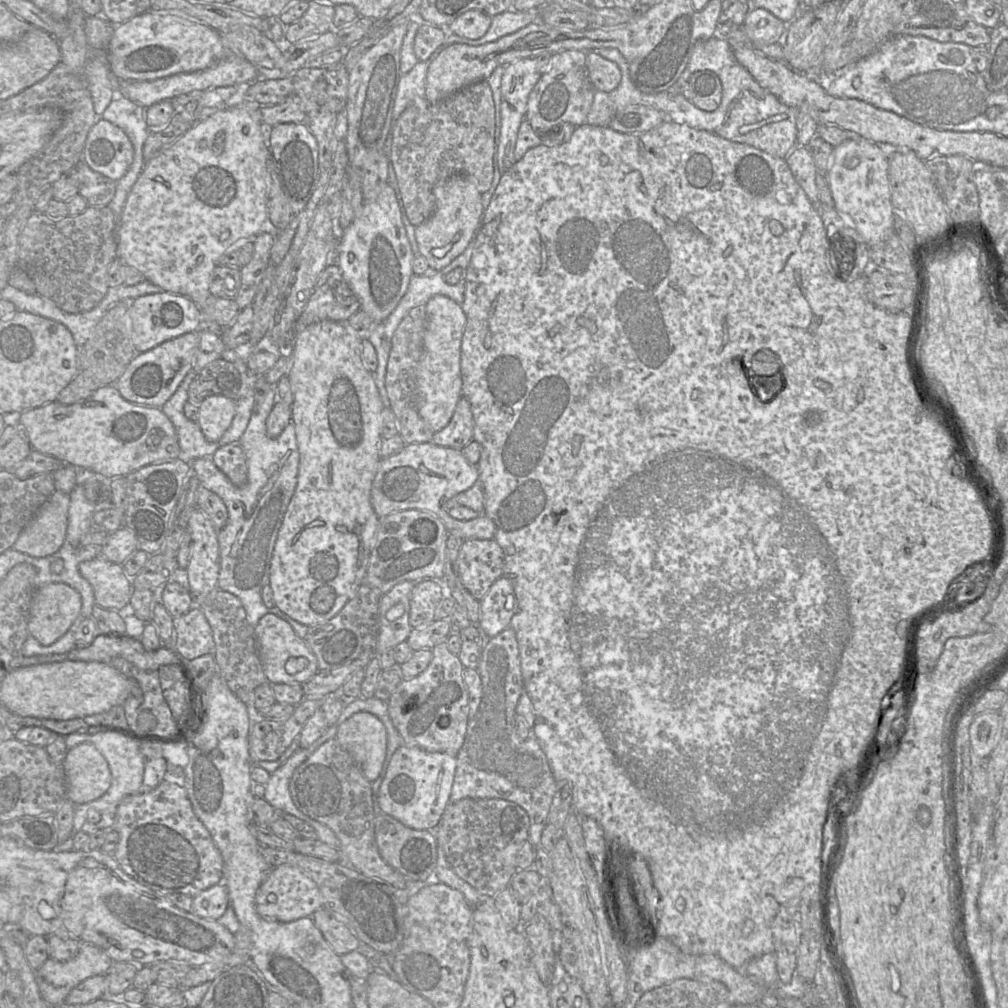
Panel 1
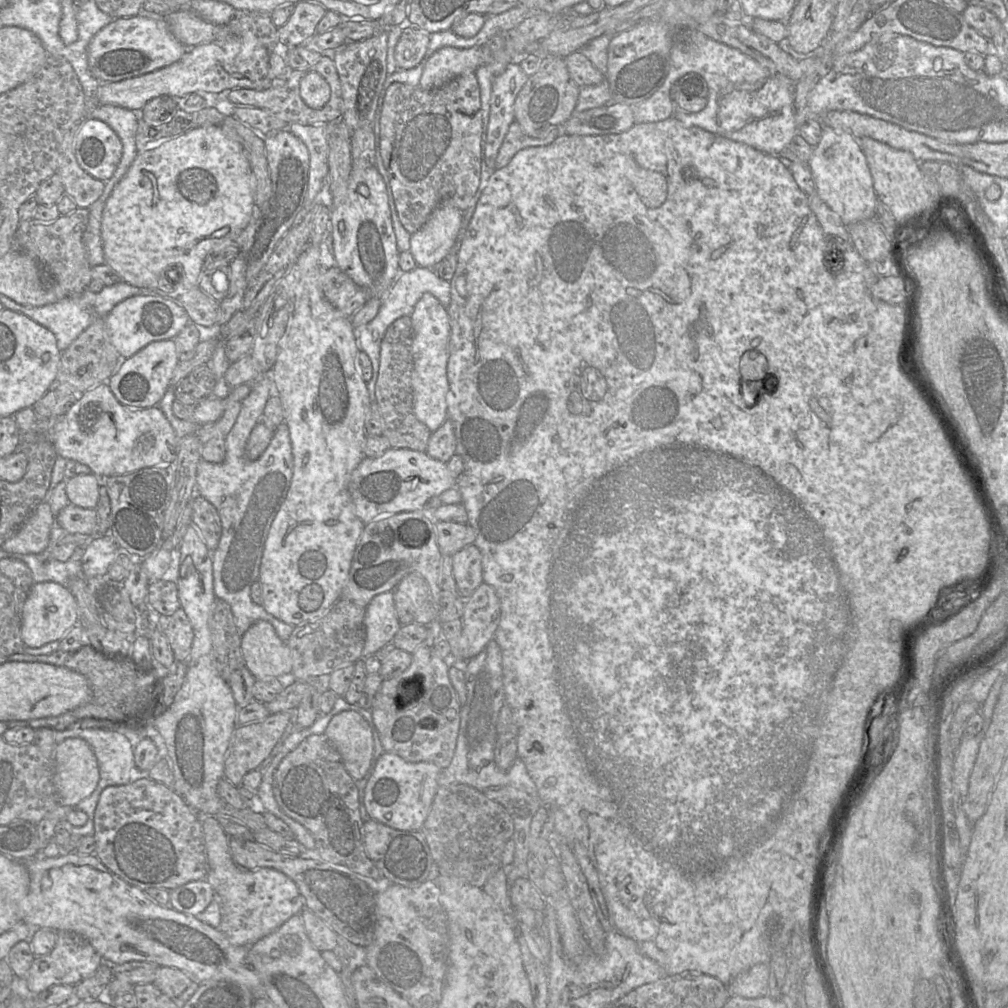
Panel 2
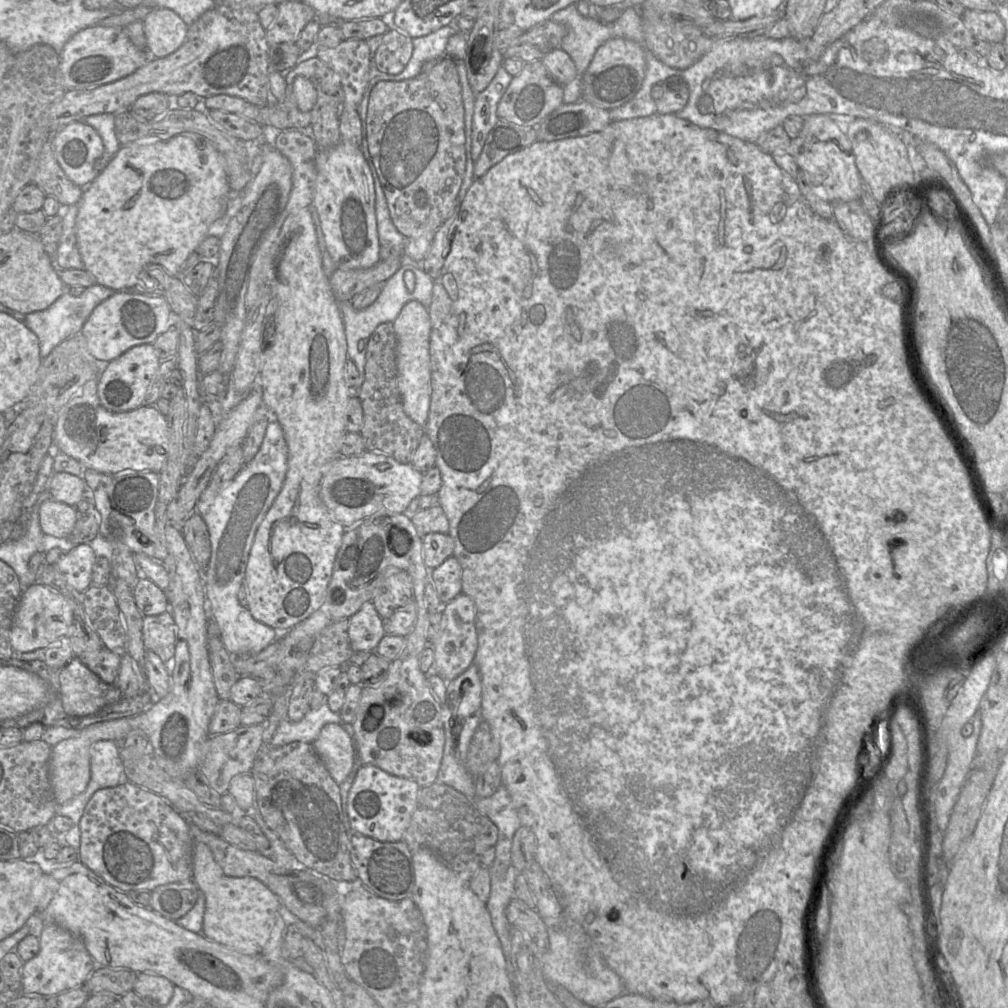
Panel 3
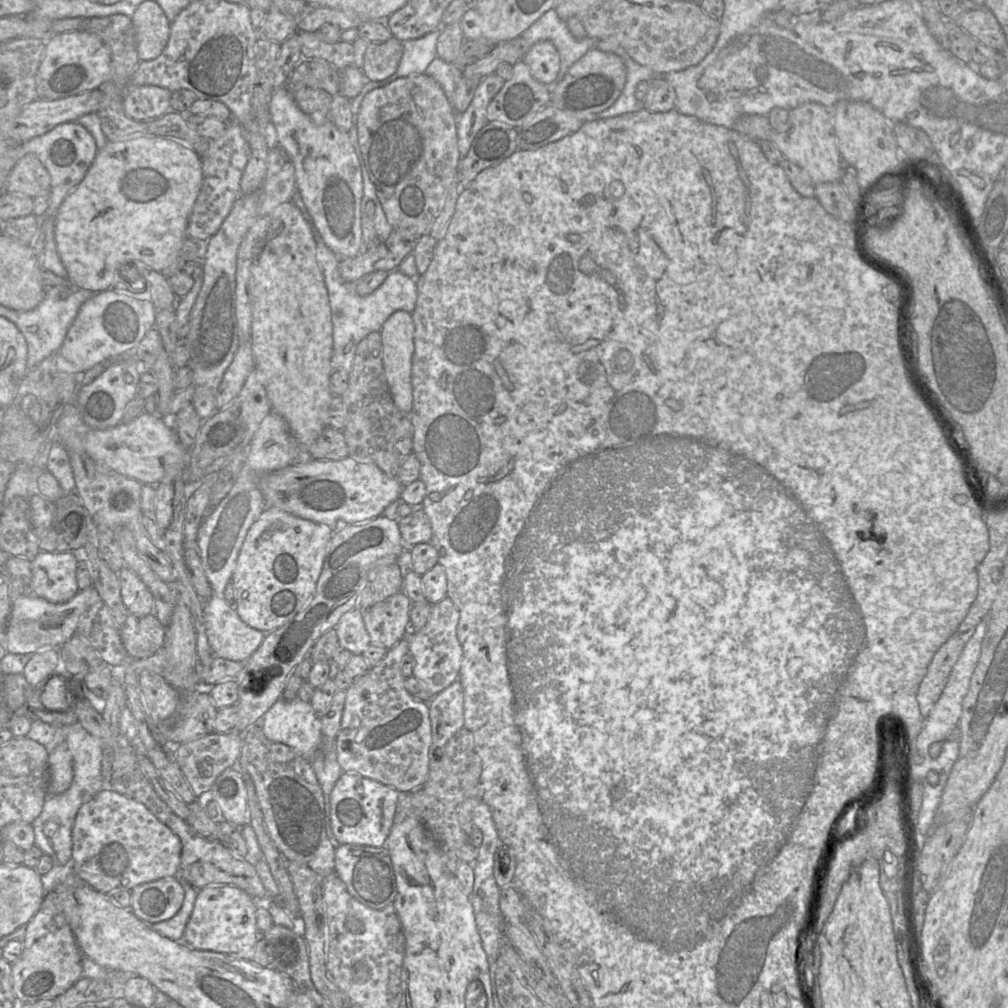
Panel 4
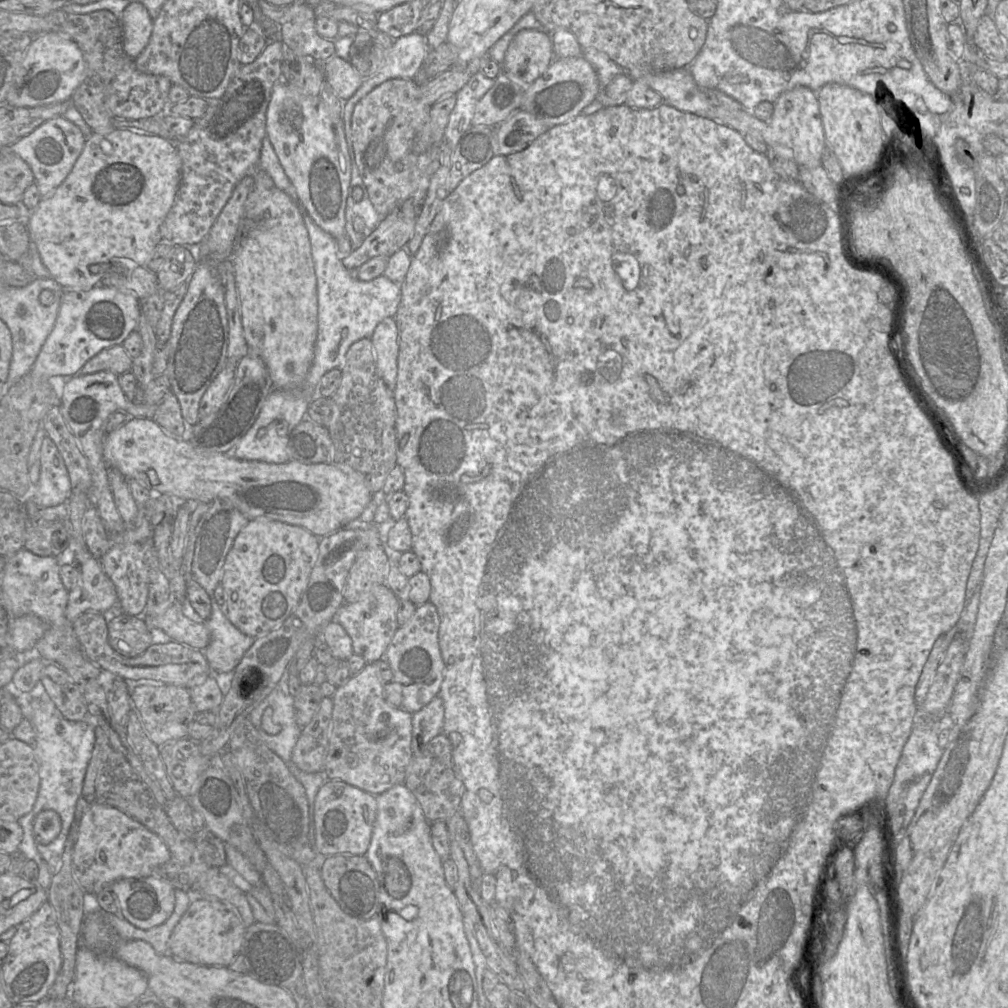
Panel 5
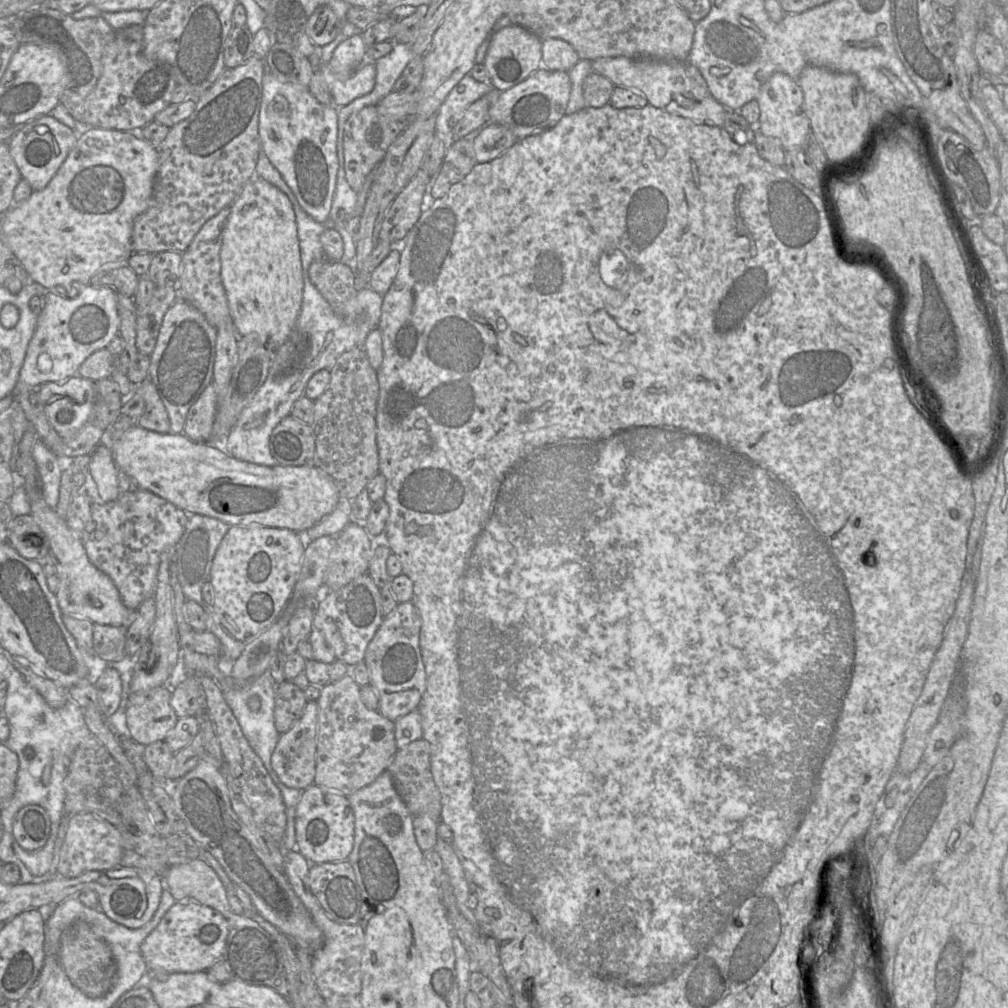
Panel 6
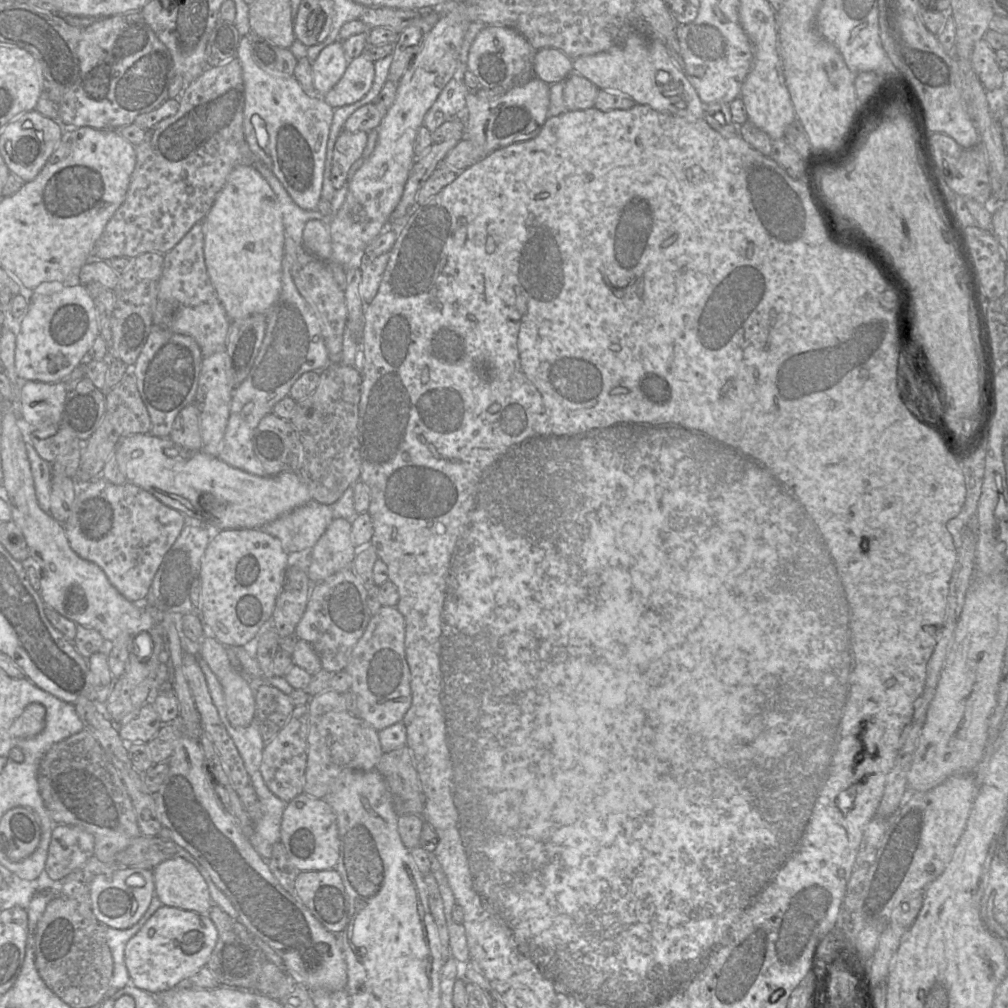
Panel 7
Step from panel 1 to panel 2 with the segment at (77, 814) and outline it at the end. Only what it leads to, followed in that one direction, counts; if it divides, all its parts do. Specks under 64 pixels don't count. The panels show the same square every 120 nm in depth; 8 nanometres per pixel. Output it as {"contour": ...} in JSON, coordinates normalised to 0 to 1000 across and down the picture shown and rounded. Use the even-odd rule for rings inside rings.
{"contour":[[[76,722],[77,726],[74,726],[74,732],[80,732],[86,735],[90,740],[95,750],[99,773],[95,783],[92,787],[71,801],[71,804],[79,804],[87,809],[87,814],[83,819],[79,821],[70,818],[66,813],[62,813],[56,819],[57,821],[63,821],[69,828],[77,829],[93,829],[93,807],[99,792],[101,785],[108,780],[120,780],[129,778],[133,775],[130,774],[130,770],[134,765],[138,765],[134,758],[132,737],[122,727],[114,723],[99,723],[99,722]]]}

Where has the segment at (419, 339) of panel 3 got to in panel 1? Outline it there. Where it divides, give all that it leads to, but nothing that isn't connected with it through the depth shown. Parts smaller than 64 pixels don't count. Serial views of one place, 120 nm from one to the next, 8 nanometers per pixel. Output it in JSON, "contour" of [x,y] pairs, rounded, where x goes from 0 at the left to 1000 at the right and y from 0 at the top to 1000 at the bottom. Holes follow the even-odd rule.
{"contour":[[[439,293],[427,296],[422,307],[420,347],[413,368],[413,406],[421,419],[433,430],[444,422],[458,394],[456,352],[462,313],[454,301]]]}

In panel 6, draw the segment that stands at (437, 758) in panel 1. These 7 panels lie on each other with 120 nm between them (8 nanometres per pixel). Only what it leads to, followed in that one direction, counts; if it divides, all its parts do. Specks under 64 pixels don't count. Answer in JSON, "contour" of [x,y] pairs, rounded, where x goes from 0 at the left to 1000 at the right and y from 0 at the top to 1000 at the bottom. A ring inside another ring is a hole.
{"contour":[[[309,779],[301,785],[293,807],[294,843],[308,857],[344,854],[351,838],[352,810],[339,787]]]}

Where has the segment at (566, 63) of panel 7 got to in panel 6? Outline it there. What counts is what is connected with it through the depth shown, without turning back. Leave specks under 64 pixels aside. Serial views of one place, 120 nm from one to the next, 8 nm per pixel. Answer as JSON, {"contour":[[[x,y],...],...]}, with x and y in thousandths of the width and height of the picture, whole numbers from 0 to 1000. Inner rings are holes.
{"contour":[[[554,38],[538,40],[538,66],[547,70],[563,71],[575,57],[566,44]]]}

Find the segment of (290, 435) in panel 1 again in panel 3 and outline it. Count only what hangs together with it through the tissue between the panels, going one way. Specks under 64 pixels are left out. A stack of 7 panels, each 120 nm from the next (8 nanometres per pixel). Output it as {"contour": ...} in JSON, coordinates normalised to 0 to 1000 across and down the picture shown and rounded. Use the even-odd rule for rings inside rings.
{"contour":[[[271,415],[252,454],[221,484],[207,482],[203,485],[194,501],[194,507],[205,521],[209,539],[209,552],[202,567],[204,595],[216,619],[219,637],[232,652],[257,648],[279,629],[253,615],[247,605],[237,598],[235,589],[242,577],[255,524],[278,489],[285,466],[284,436],[278,420]]]}

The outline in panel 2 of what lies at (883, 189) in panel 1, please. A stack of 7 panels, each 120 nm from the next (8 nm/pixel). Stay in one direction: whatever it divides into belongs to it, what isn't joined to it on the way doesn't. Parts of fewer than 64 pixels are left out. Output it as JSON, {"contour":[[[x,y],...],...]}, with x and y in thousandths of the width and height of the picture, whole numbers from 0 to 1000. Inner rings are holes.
{"contour":[[[815,124],[815,133],[802,160],[802,165],[810,184],[813,195],[835,217],[843,223],[867,215],[870,193],[865,174],[850,138]]]}

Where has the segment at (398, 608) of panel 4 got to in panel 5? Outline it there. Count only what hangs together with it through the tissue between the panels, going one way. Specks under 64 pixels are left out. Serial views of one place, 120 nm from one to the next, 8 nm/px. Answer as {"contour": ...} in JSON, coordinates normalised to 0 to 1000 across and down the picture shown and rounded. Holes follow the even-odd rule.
{"contour":[[[381,579],[371,581],[361,592],[351,598],[341,598],[329,616],[340,621],[349,635],[350,647],[360,652],[363,658],[381,654],[384,642],[391,631],[396,619],[394,616],[395,591]]]}

